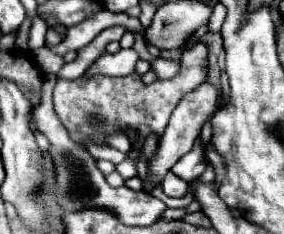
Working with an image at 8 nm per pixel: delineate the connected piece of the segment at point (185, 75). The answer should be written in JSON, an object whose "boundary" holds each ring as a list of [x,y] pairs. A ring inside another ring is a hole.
{"boundary":[[[198,41],[192,49],[182,53],[180,59],[180,71],[176,77],[166,79],[166,81],[154,81],[152,85],[144,85],[140,81],[138,73],[132,73],[128,77],[104,77],[98,75],[94,79],[74,79],[74,81],[64,81],[58,79],[56,87],[54,87],[54,109],[62,121],[62,125],[70,131],[70,137],[78,143],[82,143],[84,139],[94,139],[98,143],[104,145],[104,133],[120,133],[122,127],[134,127],[138,129],[138,141],[136,147],[140,149],[146,135],[148,133],[158,133],[162,135],[162,131],[166,129],[166,123],[172,115],[172,111],[176,109],[176,105],[180,103],[180,99],[194,91],[200,83],[204,83],[208,77],[208,45],[204,41]],[[104,113],[104,127],[100,125],[92,125],[90,119],[92,117],[100,117]]]}

